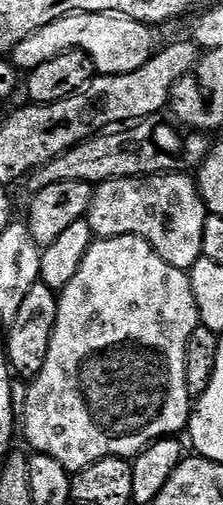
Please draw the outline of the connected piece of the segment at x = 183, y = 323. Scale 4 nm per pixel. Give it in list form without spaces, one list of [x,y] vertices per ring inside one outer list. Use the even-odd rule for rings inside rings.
[[[115,236],[114,238],[93,239],[90,250],[86,250],[86,258],[82,258],[82,266],[72,281],[58,292],[58,318],[54,324],[54,334],[50,340],[50,350],[46,356],[46,366],[31,381],[28,397],[24,400],[24,416],[22,412],[22,428],[28,439],[27,447],[35,450],[41,456],[53,456],[62,462],[64,468],[75,474],[86,466],[98,462],[102,458],[123,456],[135,458],[155,444],[157,440],[175,437],[183,433],[188,426],[188,417],[194,407],[193,397],[188,395],[186,386],[186,342],[190,342],[190,334],[201,327],[200,311],[194,298],[192,277],[183,268],[170,266],[166,258],[162,258],[155,246],[141,236]]]

